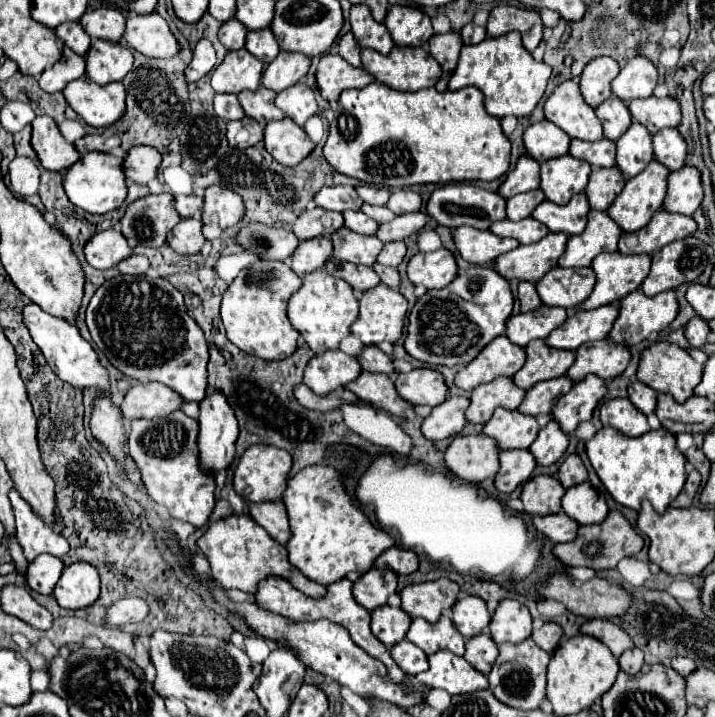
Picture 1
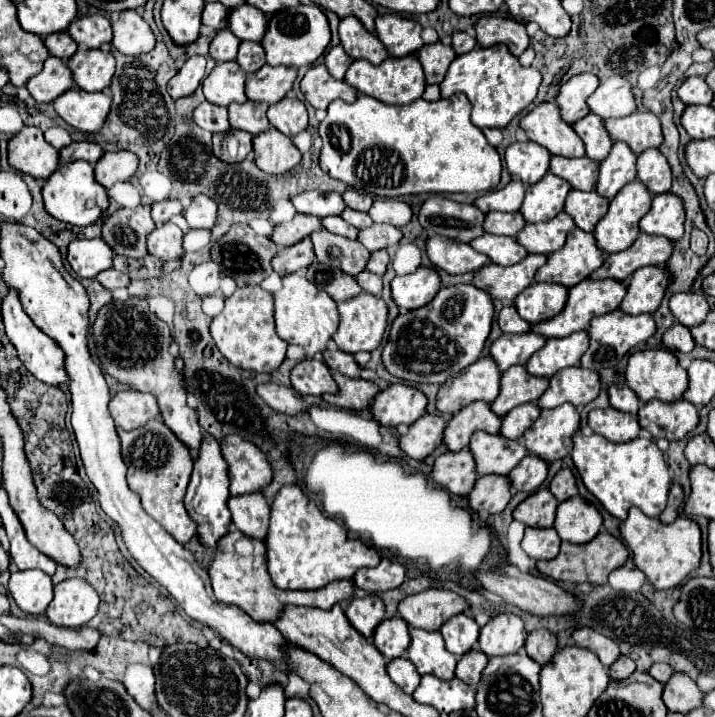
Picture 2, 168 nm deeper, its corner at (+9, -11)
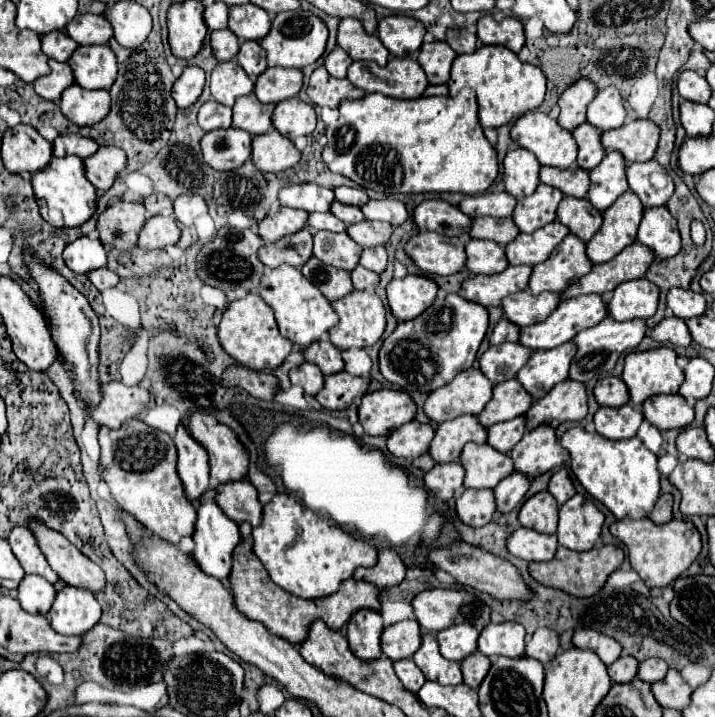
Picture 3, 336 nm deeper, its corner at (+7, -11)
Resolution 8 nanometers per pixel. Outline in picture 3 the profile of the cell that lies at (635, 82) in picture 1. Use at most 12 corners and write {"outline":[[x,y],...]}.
{"outline":[[617,88],[601,90],[587,108],[587,122],[601,132],[625,122]]}

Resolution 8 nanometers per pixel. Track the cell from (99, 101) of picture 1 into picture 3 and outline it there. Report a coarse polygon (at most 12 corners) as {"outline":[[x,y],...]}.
{"outline":[[77,84],[61,94],[63,116],[93,126],[109,112],[107,90]]}

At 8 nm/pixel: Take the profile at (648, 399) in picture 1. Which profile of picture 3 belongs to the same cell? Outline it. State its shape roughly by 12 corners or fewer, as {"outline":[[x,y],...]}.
{"outline":[[615,376],[601,378],[593,388],[599,406],[629,402],[625,382]]}

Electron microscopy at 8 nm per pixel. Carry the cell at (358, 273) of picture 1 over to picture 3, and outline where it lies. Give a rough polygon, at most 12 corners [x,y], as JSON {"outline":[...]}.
{"outline":[[311,256],[303,276],[329,302],[353,290],[347,270]]}

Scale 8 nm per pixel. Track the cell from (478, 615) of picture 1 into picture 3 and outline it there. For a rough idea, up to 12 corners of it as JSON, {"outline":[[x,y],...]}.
{"outline":[[469,624],[437,632],[441,654],[461,662],[477,650],[479,632]]}

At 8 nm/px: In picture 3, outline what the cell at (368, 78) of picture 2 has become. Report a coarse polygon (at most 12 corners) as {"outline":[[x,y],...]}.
{"outline":[[413,58],[353,62],[347,80],[365,92],[421,98],[427,76]]}

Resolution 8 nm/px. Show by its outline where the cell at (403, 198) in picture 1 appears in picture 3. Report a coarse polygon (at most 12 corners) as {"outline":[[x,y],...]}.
{"outline":[[393,198],[369,200],[361,206],[367,220],[401,226],[409,216]]}

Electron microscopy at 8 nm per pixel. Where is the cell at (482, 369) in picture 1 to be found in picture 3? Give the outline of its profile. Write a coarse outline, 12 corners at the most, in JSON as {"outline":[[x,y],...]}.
{"outline":[[477,368],[431,392],[423,412],[435,424],[477,416],[493,384]]}

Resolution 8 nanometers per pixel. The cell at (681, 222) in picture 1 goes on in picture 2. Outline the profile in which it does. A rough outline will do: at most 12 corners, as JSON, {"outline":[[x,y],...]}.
{"outline":[[639,234],[607,254],[591,278],[627,280],[637,268],[665,266],[675,242]]}

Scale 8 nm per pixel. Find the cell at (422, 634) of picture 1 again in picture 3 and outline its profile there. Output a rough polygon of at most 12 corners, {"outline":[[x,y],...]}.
{"outline":[[423,634],[413,662],[427,680],[463,682],[459,664],[445,660],[437,640]]}

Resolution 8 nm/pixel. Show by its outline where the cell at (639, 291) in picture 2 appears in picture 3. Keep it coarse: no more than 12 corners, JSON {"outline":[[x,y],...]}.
{"outline":[[645,280],[619,284],[607,300],[613,320],[647,320],[659,290]]}

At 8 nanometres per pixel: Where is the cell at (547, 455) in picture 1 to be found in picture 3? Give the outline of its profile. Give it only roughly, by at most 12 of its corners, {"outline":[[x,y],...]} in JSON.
{"outline":[[503,478],[495,488],[497,514],[511,512],[531,480]]}

